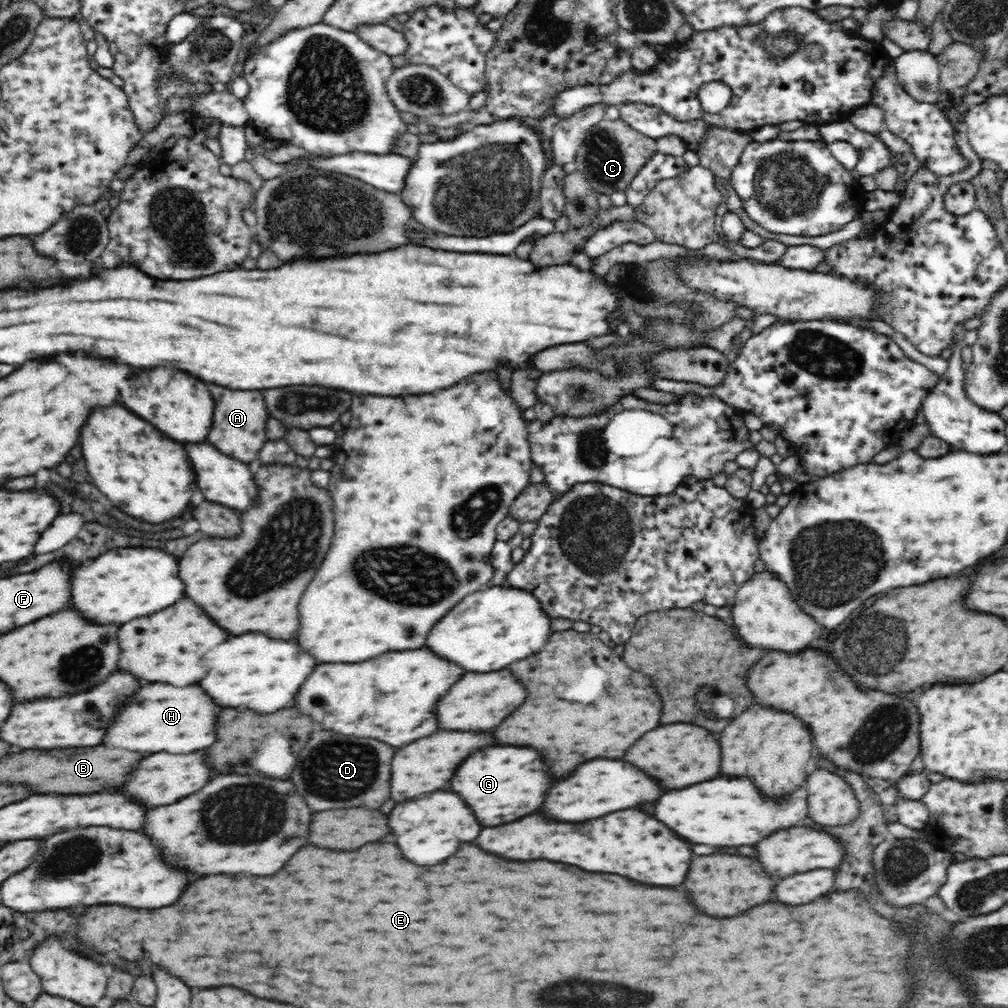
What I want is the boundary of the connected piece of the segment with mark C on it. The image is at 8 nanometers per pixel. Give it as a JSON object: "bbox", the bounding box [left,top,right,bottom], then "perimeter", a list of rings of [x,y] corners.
{"bbox":[574,118,659,196],"perimeter":[[[605,118],[590,128],[588,137],[578,148],[574,169],[588,181],[597,194],[610,196],[614,192],[624,192],[636,174],[657,153],[659,151],[656,141],[636,132],[626,122]]]}

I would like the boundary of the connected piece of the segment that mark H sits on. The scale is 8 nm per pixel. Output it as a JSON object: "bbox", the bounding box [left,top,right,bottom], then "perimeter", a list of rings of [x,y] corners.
{"bbox":[104,684,220,752],"perimeter":[[[168,684],[146,686],[138,702],[128,706],[116,720],[108,736],[104,734],[106,746],[140,750],[140,752],[196,752],[216,744],[216,718],[220,706],[200,690],[200,686],[176,688]]]}

